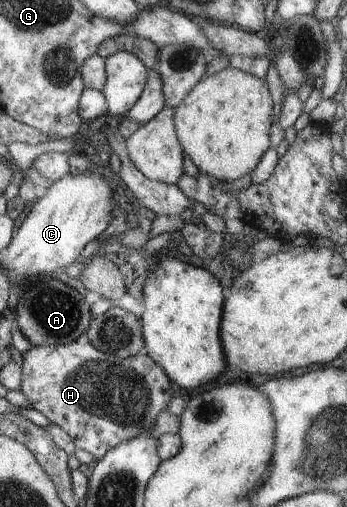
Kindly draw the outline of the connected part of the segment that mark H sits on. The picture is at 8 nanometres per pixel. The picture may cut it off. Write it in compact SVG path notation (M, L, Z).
M81 338L68 344L33 346L22 356L22 380L18 389L29 405L68 433L76 449L85 450L98 460L123 441L149 433L157 414L167 408L173 392L167 374L145 352L120 358L99 351L91 342Z

